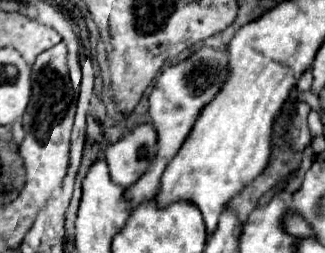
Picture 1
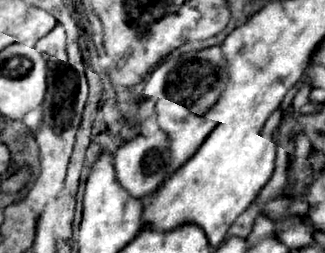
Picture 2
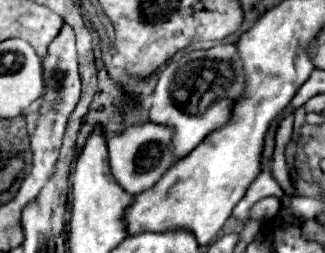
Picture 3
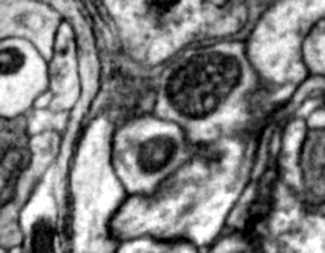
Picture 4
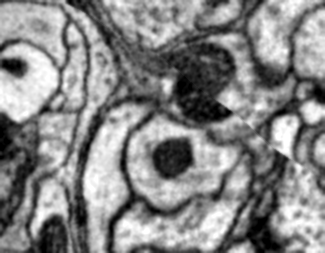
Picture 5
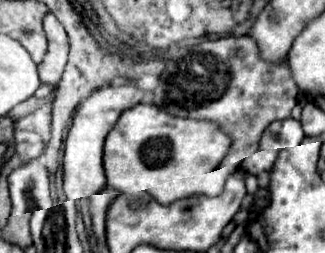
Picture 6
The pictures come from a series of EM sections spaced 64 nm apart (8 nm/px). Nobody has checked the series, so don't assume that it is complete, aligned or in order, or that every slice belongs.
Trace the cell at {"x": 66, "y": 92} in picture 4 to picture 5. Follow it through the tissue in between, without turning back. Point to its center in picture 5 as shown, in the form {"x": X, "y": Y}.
{"x": 73, "y": 74}

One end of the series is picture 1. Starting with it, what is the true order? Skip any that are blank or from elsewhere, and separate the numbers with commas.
1, 2, 3, 4, 5, 6

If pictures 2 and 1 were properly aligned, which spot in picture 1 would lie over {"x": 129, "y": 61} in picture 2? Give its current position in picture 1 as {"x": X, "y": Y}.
{"x": 141, "y": 54}

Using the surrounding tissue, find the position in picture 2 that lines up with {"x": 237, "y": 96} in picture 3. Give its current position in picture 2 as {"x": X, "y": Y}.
{"x": 229, "y": 93}

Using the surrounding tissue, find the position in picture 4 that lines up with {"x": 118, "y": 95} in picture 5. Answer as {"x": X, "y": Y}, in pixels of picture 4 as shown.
{"x": 108, "y": 89}

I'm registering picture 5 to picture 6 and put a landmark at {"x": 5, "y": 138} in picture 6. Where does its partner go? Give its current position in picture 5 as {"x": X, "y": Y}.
{"x": 26, "y": 143}

